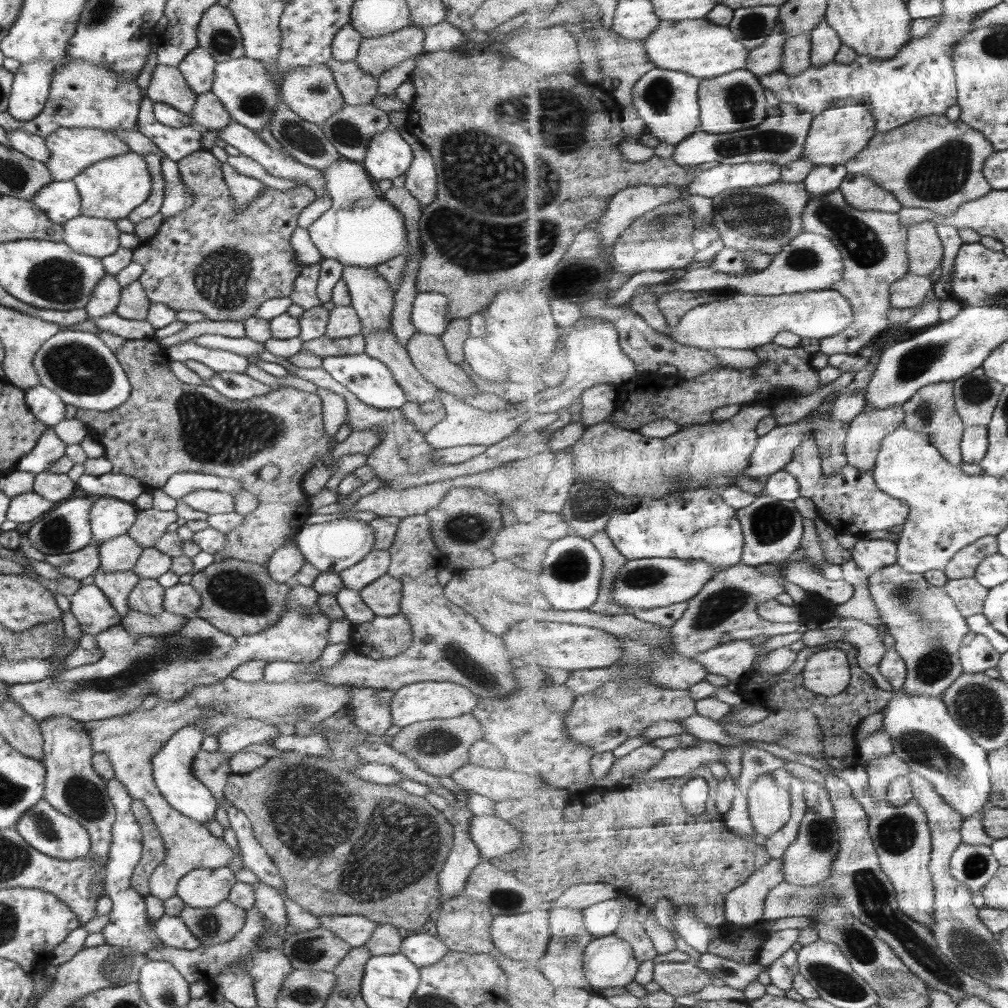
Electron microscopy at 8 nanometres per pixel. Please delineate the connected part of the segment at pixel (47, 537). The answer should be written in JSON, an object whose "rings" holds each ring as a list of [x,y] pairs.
{"rings":[[[75,497],[65,499],[59,504],[55,504],[52,510],[44,513],[26,533],[30,542],[42,554],[62,554],[76,552],[88,546],[93,540],[91,537],[91,522],[89,512],[93,503],[93,498]]]}

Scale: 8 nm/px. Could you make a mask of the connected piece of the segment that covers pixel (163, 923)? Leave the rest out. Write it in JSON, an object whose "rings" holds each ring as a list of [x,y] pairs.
{"rings":[[[165,914],[155,922],[153,927],[165,946],[182,950],[195,950],[202,946],[202,943],[192,934],[179,916]]]}

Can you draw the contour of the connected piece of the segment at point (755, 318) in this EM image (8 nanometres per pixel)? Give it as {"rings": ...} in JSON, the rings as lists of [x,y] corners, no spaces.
{"rings":[[[822,289],[820,291],[806,291],[796,294],[782,294],[780,296],[764,296],[763,294],[737,293],[728,300],[719,300],[704,304],[690,311],[682,319],[681,324],[670,328],[670,337],[678,343],[686,346],[694,346],[702,349],[724,348],[724,349],[758,349],[759,347],[775,345],[775,340],[784,330],[798,333],[802,338],[828,339],[837,336],[853,325],[856,320],[854,305],[839,290]]]}

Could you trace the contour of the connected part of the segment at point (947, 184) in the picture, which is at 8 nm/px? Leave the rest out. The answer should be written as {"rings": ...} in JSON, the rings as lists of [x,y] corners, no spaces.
{"rings":[[[944,114],[930,115],[905,124],[904,127],[892,132],[877,134],[856,159],[845,165],[850,173],[873,178],[882,188],[893,192],[906,207],[929,208],[934,212],[952,216],[967,202],[988,196],[995,189],[986,178],[984,170],[986,161],[996,154],[996,151],[997,148],[984,133],[972,128],[971,124],[961,118],[950,121]]]}

